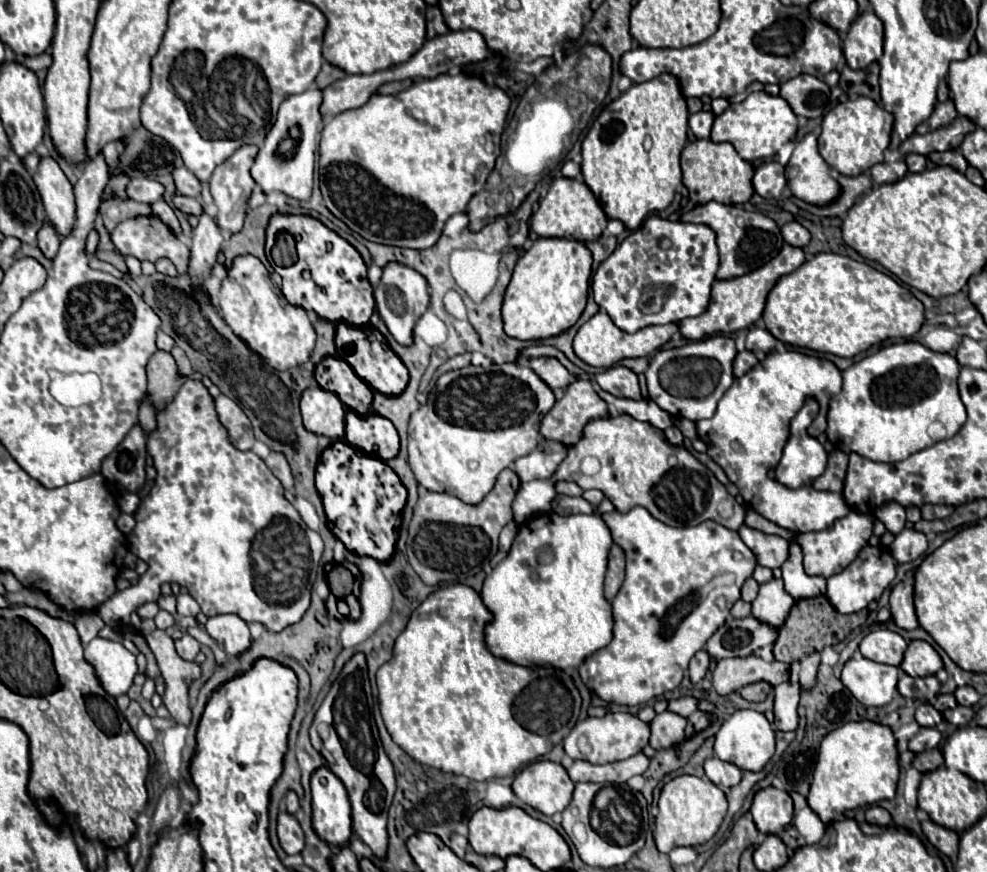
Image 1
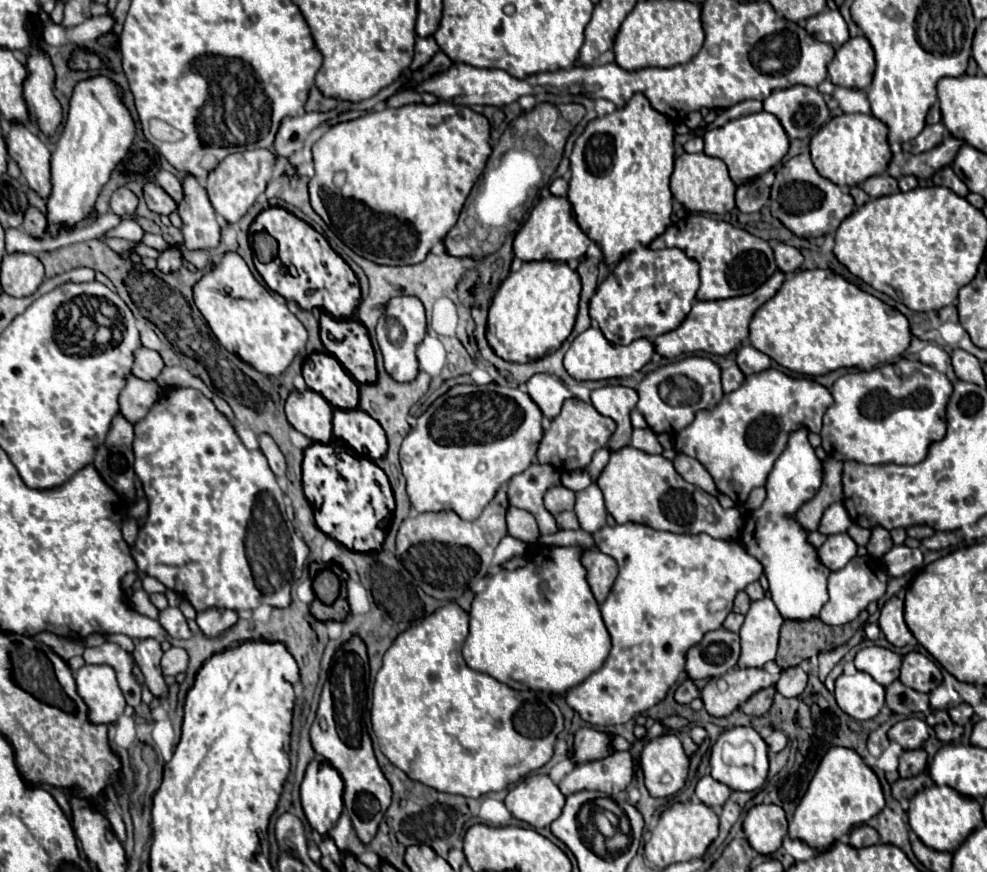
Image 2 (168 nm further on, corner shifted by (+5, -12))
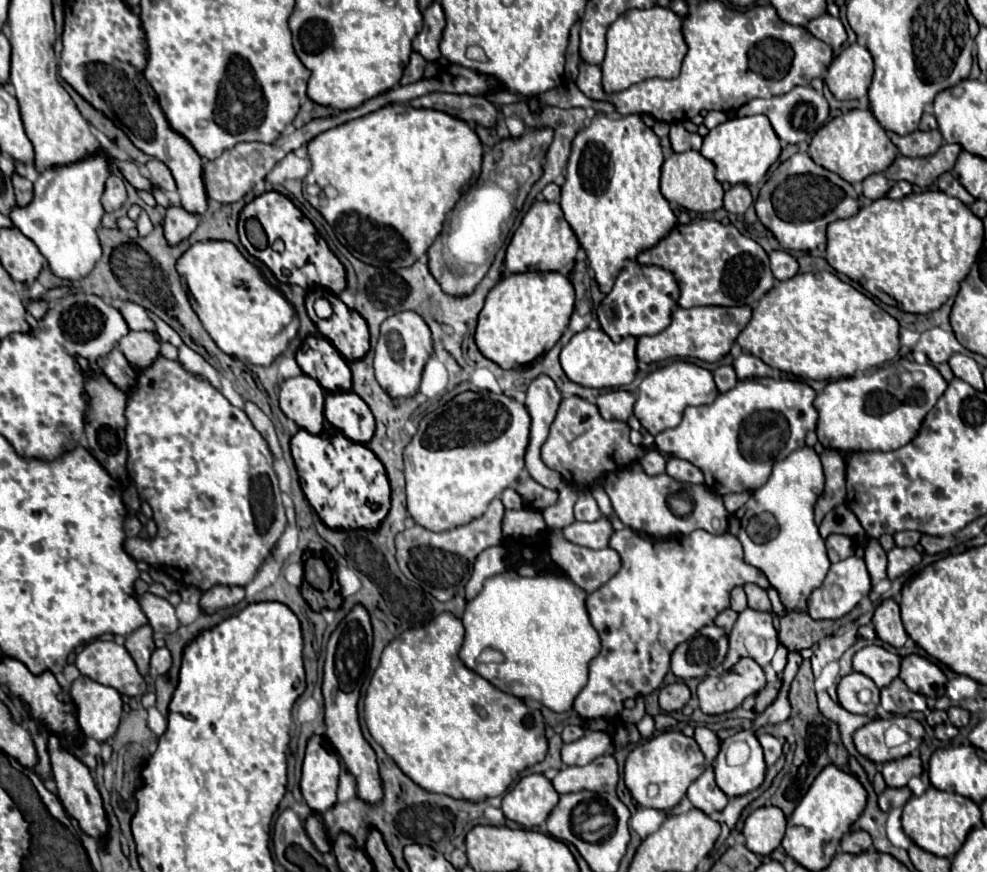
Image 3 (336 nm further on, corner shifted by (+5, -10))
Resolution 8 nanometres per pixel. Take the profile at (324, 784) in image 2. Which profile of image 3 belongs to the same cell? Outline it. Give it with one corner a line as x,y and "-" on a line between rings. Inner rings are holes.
312,736
308,740
300,790
314,814
324,814
336,804
336,790
340,780
338,754
330,748
324,736

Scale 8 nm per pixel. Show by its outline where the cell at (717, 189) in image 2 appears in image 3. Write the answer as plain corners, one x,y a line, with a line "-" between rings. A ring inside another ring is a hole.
688,150
682,154
672,154
664,160
662,166
662,178
660,178
660,190
668,202
676,202
688,210
694,212
714,212
724,206
724,188
716,180
716,166
704,158
700,152

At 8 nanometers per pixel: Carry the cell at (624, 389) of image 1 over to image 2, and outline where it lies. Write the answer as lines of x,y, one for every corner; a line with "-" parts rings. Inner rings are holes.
604,386
592,390
592,404
602,414
616,422
616,431
611,436
607,448
611,451
620,450
630,444
632,424
630,414
638,402
638,394
626,386

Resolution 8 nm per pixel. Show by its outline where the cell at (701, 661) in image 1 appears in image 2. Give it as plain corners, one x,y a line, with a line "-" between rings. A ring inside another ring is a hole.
686,678
678,688
676,688
676,692
674,692
674,700
678,702
678,704
690,704
694,698
698,698
698,690
696,690
696,686
694,686
694,682
690,680
690,678

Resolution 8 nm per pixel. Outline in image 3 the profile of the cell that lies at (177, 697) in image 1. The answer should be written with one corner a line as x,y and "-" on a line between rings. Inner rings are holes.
142,626
138,628
132,636
126,638
126,650
130,652
130,656
134,658
138,670
142,676
148,676
148,668
150,668
150,656
156,650
154,646
154,636
152,636
152,628
150,626

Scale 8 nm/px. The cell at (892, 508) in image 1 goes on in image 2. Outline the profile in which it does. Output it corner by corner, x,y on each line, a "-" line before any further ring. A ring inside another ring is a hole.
878,526
878,528
872,530
872,538
870,538
870,542
866,544
866,550
868,550
868,556
880,560
880,558
884,556
884,552
888,552
888,548
892,548
892,546
894,546
894,544
892,544
892,540
890,540
890,532

